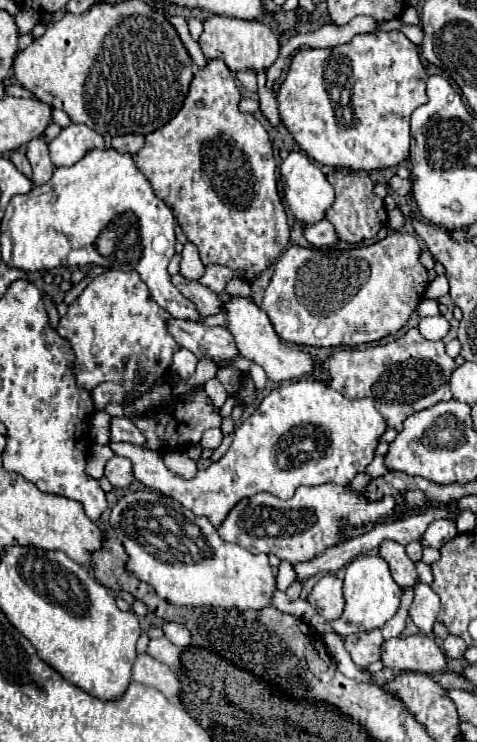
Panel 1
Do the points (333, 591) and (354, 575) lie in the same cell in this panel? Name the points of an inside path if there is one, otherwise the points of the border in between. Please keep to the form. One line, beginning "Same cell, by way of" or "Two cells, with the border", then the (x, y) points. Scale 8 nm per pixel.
Two cells, with the border (328, 621), (337, 620), (337, 618), (341, 617), (342, 611), (345, 611), (345, 595), (343, 594), (344, 582), (342, 581), (341, 576)

